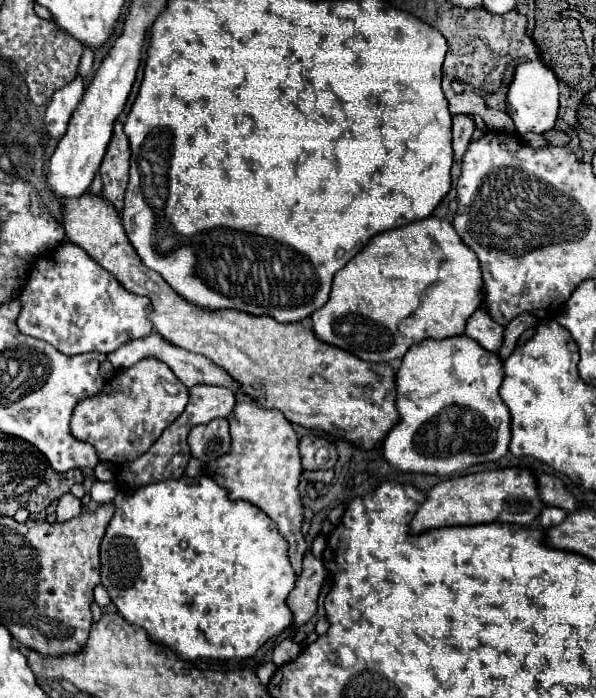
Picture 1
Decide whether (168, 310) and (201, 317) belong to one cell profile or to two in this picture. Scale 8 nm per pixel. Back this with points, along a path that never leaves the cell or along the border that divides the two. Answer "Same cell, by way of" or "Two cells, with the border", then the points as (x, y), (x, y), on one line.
Same cell, by way of (184, 315)

